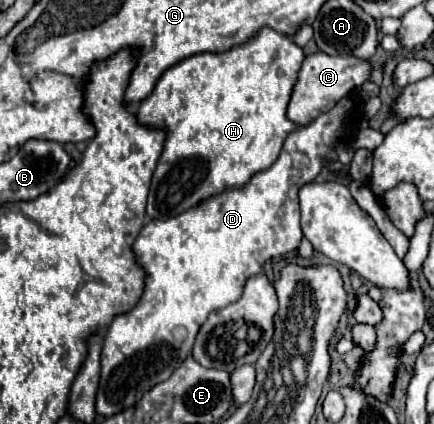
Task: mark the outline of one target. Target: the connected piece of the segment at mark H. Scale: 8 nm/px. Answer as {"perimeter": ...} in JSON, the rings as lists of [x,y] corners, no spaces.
{"perimeter":[[[264,26],[244,44],[232,46],[226,52],[194,54],[160,76],[152,94],[142,100],[138,108],[140,124],[168,130],[164,152],[158,160],[148,194],[146,214],[150,218],[172,218],[212,194],[242,186],[252,174],[266,170],[278,160],[286,136],[296,128],[286,110],[304,58],[304,48],[294,42],[294,36]]]}

